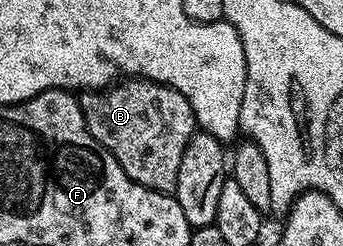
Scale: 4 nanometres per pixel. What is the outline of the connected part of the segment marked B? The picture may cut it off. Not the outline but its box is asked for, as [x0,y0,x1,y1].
[78,79,198,194]

